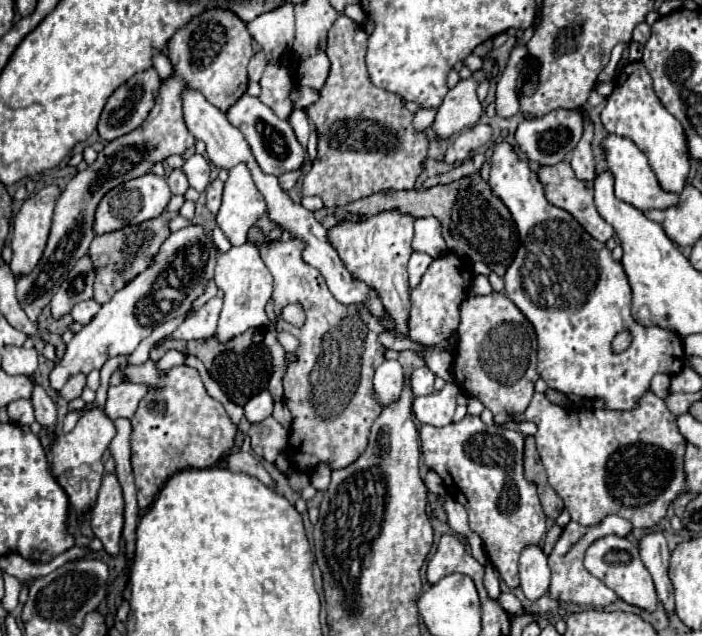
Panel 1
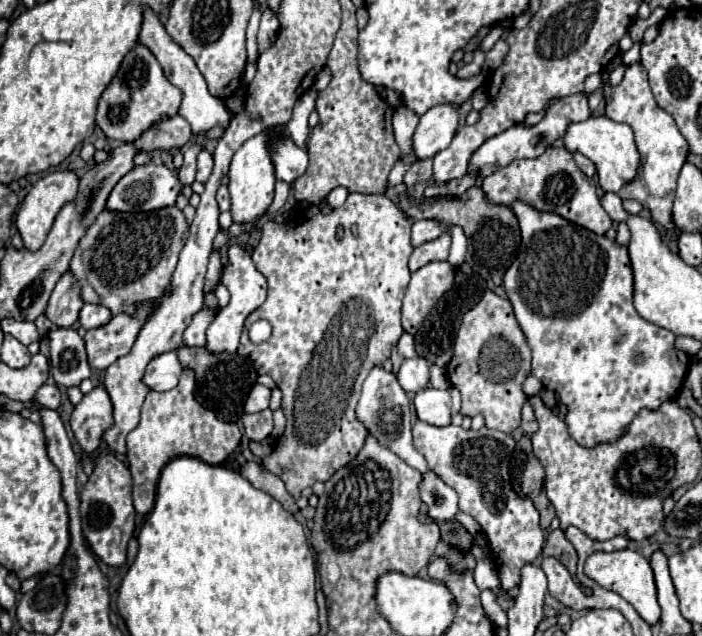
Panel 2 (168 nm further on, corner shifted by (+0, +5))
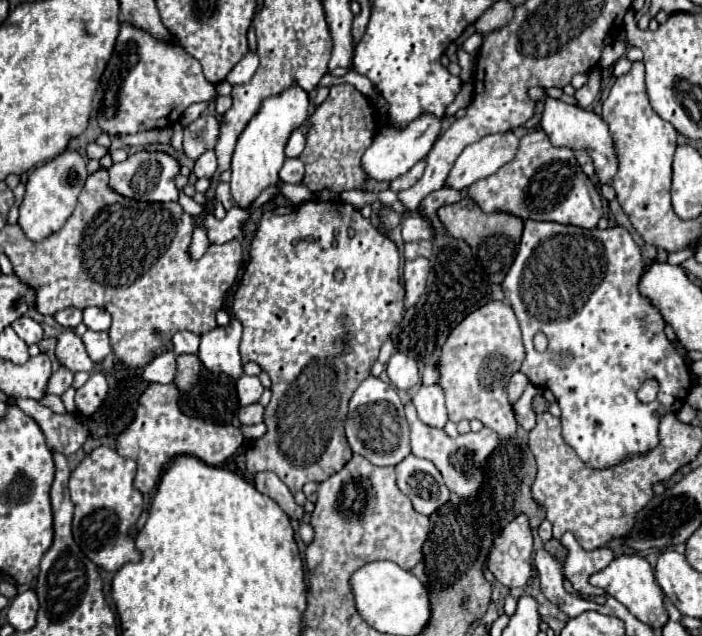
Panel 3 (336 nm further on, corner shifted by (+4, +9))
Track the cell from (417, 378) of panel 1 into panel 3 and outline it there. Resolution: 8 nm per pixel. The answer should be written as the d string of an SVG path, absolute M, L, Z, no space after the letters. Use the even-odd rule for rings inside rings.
M395 352L387 362L387 376L391 384L399 390L411 390L421 382L421 374L417 362L403 352Z

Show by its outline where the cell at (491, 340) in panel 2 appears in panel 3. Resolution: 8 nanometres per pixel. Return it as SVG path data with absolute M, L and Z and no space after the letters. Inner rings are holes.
M489 302L475 312L471 312L447 338L441 356L437 360L439 368L439 380L437 384L443 388L445 398L447 398L447 410L449 410L449 420L451 422L461 422L461 420L481 420L487 428L495 430L499 438L511 438L517 430L515 414L513 408L507 400L507 382L509 378L521 368L521 362L525 358L523 342L521 342L521 330L517 324L517 318L511 310L511 306L503 302Z

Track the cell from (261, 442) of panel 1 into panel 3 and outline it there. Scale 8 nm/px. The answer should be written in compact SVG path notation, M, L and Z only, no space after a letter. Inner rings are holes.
M249 404L239 408L239 422L241 424L259 424L263 422L263 406L257 404Z

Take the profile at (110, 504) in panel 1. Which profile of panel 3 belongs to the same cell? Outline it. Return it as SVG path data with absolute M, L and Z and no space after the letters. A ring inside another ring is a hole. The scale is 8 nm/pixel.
M99 446L87 454L71 472L69 490L75 504L73 538L81 552L99 568L117 572L127 562L139 562L141 552L135 548L137 520L143 512L143 494L133 486L137 464L119 456L113 448Z

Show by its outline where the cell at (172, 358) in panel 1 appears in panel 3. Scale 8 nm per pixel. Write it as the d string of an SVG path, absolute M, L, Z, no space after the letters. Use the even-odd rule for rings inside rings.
M163 352L143 370L143 380L159 382L159 384L169 384L169 382L173 382L175 372L177 372L175 354L173 352Z

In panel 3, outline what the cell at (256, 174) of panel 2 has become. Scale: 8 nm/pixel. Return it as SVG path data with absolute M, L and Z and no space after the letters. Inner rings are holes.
M293 84L277 96L269 96L261 102L257 114L251 118L247 128L237 140L233 160L231 160L231 194L237 206L249 206L263 188L279 182L279 170L285 160L285 144L295 128L299 128L309 116L309 94L299 86Z

